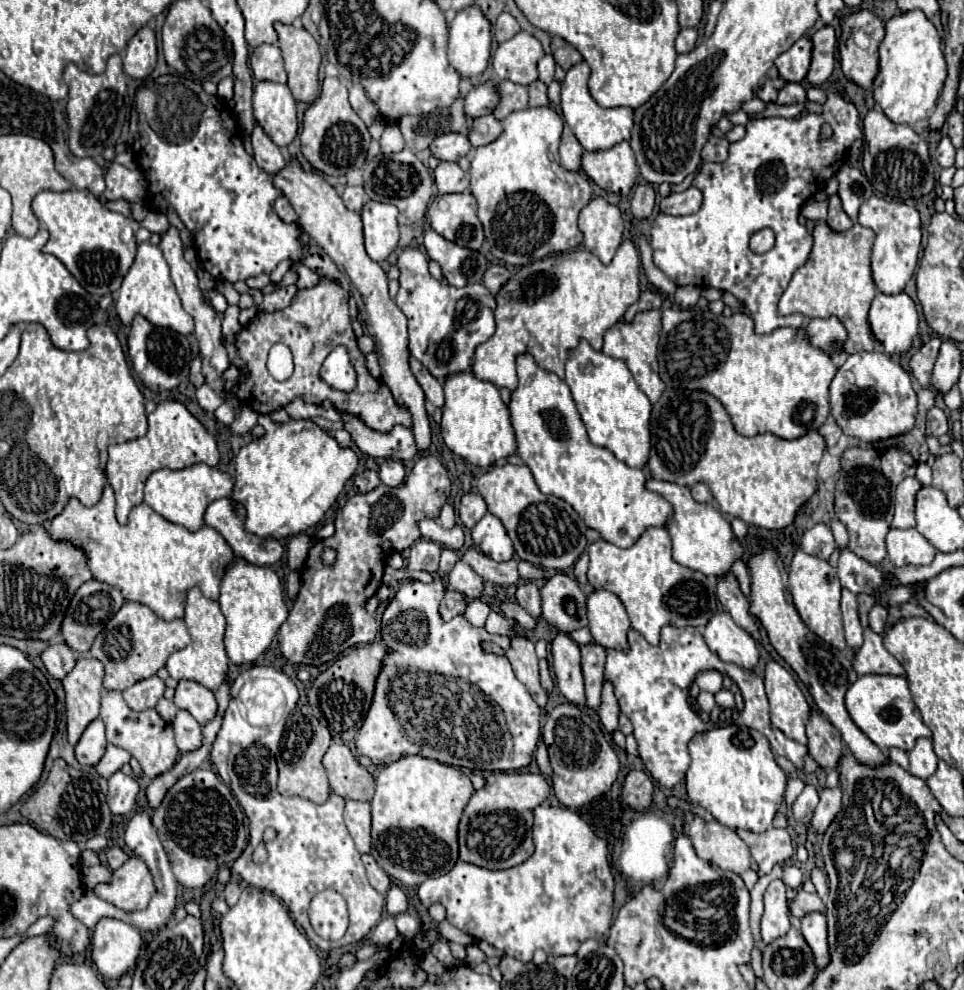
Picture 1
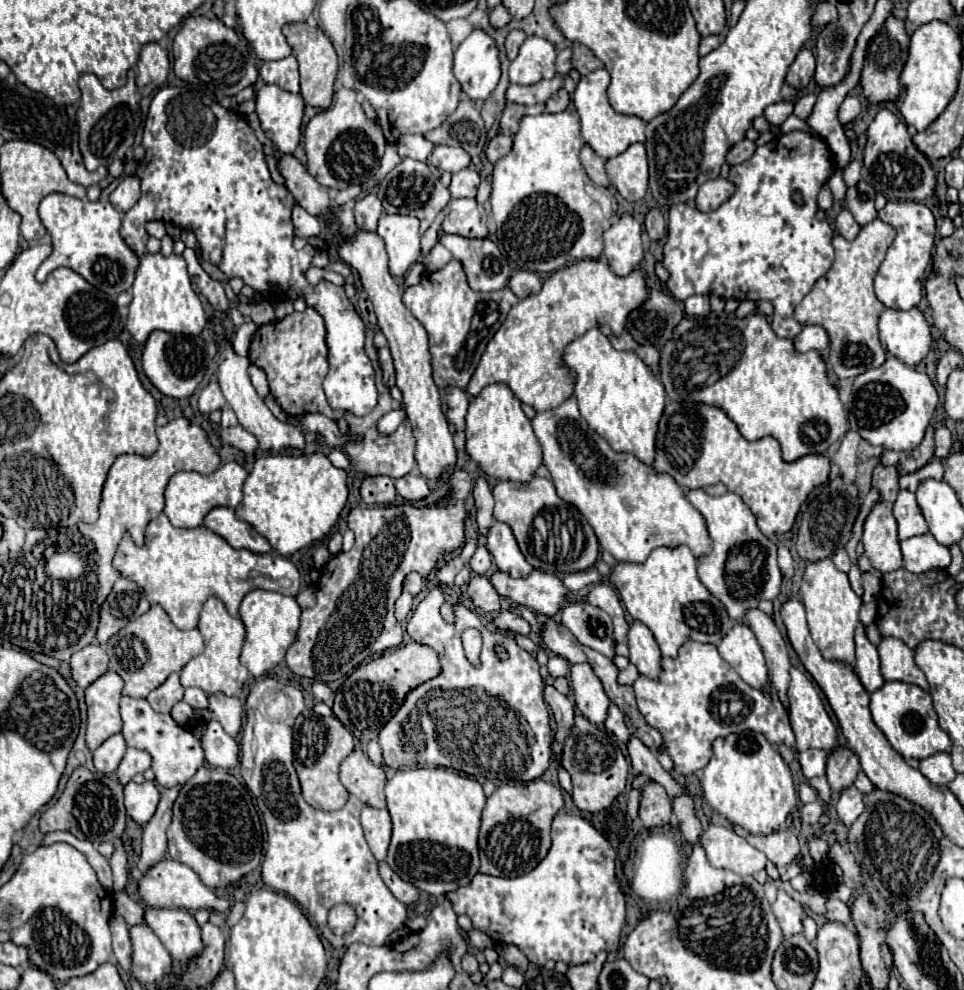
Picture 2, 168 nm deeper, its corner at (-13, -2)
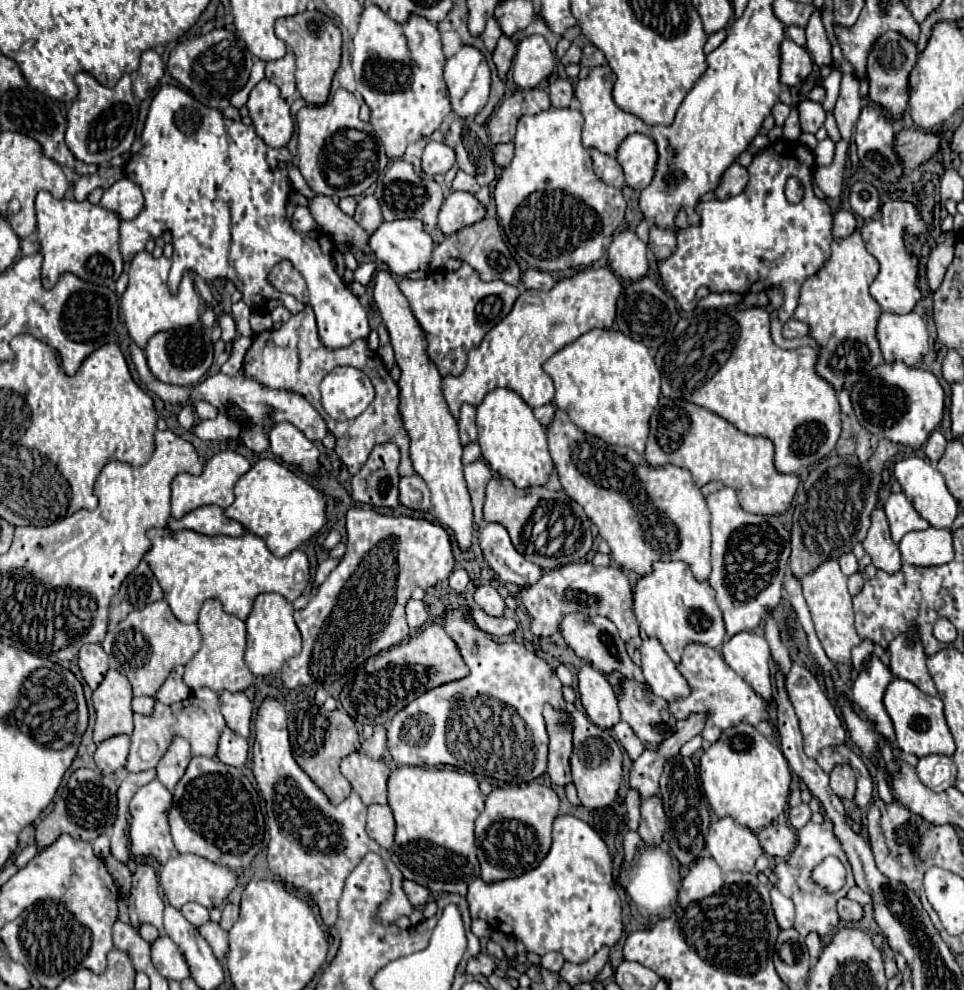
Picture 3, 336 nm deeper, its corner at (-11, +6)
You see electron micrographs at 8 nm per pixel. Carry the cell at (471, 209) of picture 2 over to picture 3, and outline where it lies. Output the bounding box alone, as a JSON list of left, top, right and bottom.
[437,191,485,235]

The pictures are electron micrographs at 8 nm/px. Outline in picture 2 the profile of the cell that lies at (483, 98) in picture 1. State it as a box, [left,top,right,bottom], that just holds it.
[505,75,563,105]

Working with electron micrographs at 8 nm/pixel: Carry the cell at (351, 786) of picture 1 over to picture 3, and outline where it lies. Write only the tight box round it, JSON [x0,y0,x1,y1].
[341,751,391,805]

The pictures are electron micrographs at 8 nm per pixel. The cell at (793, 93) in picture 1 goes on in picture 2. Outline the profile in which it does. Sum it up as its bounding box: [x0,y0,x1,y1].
[795,93,815,119]

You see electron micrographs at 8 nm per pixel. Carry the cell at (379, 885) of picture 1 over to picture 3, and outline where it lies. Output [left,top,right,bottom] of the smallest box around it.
[403,881,429,907]

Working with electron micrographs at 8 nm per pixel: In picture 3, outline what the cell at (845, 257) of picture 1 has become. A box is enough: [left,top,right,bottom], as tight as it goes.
[793,229,883,391]

